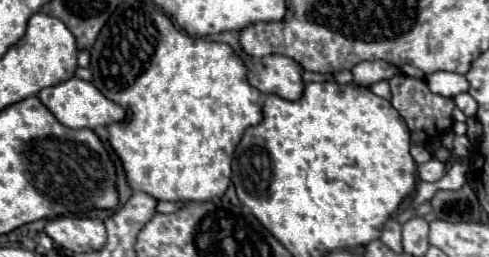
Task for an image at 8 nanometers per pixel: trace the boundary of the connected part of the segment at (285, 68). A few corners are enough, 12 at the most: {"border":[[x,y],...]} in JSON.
{"border":[[280,54],[256,62],[248,82],[262,94],[300,100],[302,66]]}

